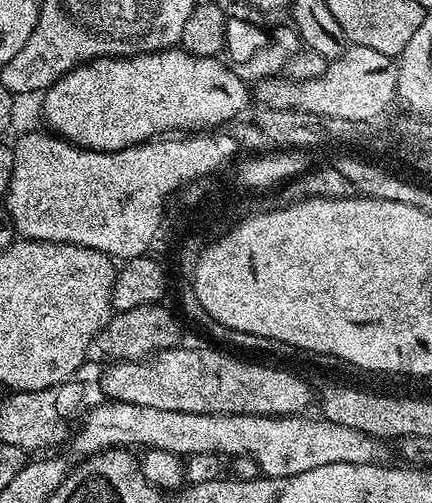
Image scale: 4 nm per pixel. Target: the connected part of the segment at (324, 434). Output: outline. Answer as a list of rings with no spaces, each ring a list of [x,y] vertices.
[[[103,400],[86,411],[82,419],[83,431],[76,436],[75,446],[83,456],[110,448],[135,446],[143,446],[147,450],[168,450],[180,456],[240,454],[243,458],[255,458],[256,464],[263,469],[260,471],[268,478],[301,476],[301,472],[313,472],[313,468],[321,468],[325,464],[373,466],[386,459],[383,458],[387,454],[383,447],[386,445],[380,439],[333,424],[319,416],[307,417],[311,416],[266,418],[256,414],[161,412],[161,408],[145,408],[142,404]]]

